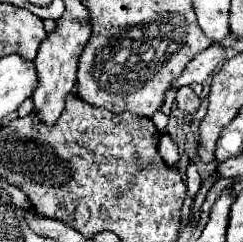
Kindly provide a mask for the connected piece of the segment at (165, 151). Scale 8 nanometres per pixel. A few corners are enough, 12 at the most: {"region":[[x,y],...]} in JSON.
{"region":[[167,133],[158,145],[159,155],[167,165],[179,161],[177,145]]}

